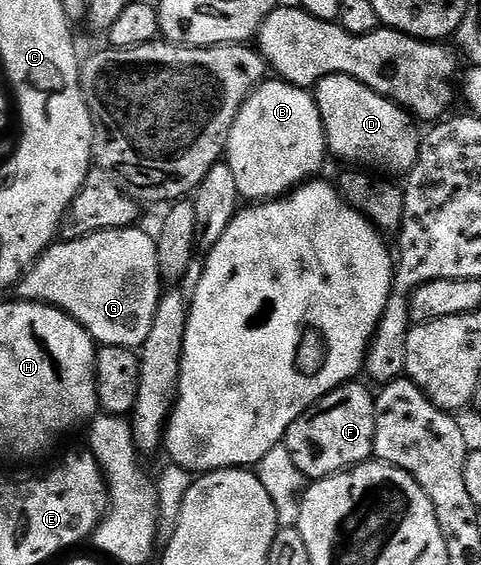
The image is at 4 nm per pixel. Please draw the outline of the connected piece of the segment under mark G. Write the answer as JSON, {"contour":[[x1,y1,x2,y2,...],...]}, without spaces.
{"contour":[[139,228,110,229,76,241,52,244,19,278,18,296,65,311,100,346,142,349,153,327,153,315,157,315,161,278,156,238]]}

